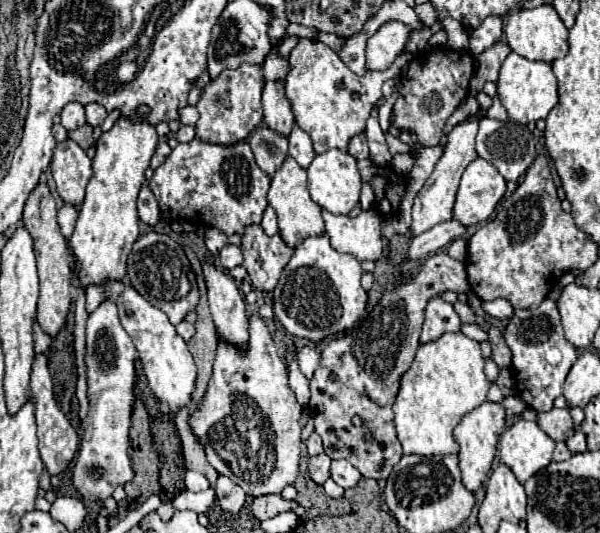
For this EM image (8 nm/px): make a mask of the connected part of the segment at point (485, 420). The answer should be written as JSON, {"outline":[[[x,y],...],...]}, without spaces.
{"outline":[[[486,401],[480,407],[476,407],[474,411],[470,411],[468,415],[464,415],[460,425],[454,429],[454,439],[460,445],[458,459],[460,459],[460,471],[462,471],[462,485],[472,493],[482,487],[484,479],[490,473],[494,455],[496,455],[498,437],[506,427],[506,419],[504,417],[506,417],[506,413],[504,413],[502,405]]]}

